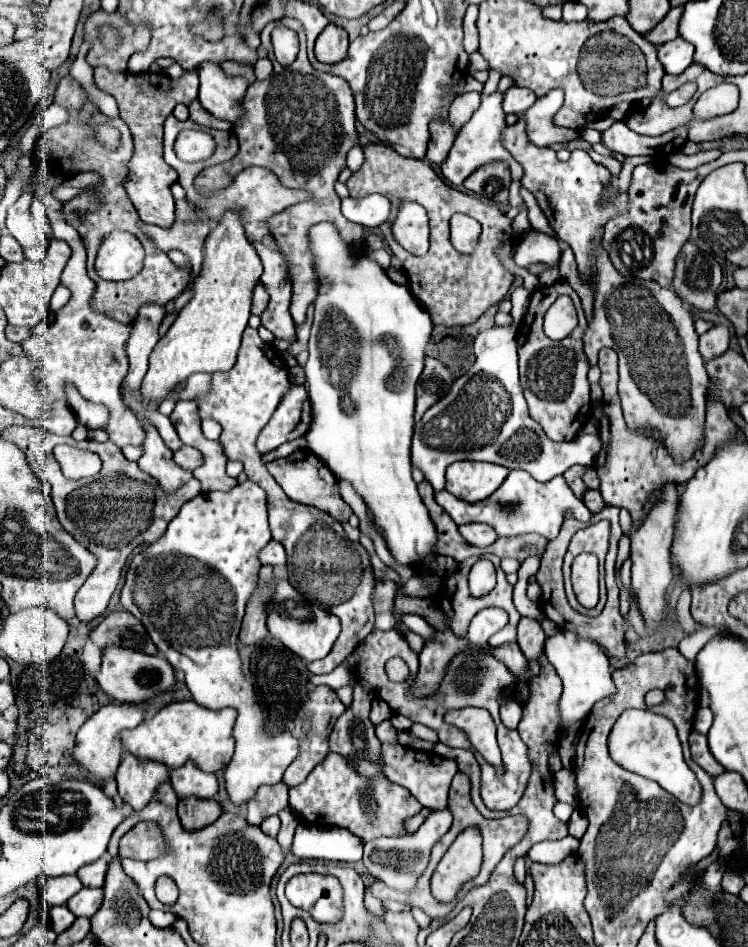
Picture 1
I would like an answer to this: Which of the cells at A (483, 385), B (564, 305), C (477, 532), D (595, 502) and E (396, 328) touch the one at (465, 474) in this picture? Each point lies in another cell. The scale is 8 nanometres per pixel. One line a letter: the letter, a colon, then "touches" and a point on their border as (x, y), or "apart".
A: touches (471, 460)
B: apart
C: apart
D: apart
E: apart

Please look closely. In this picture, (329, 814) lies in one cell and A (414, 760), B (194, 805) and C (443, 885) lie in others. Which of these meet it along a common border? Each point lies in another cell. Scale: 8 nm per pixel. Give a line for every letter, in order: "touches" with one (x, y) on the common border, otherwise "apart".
A: touches (406, 788)
B: apart
C: apart

